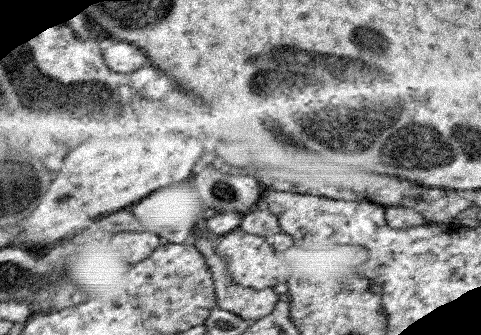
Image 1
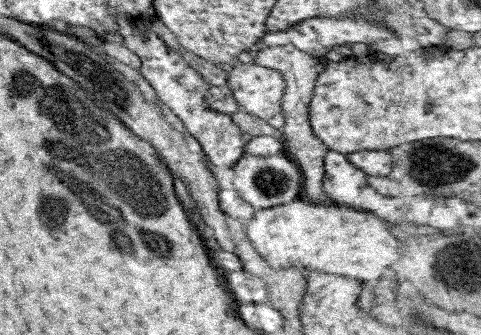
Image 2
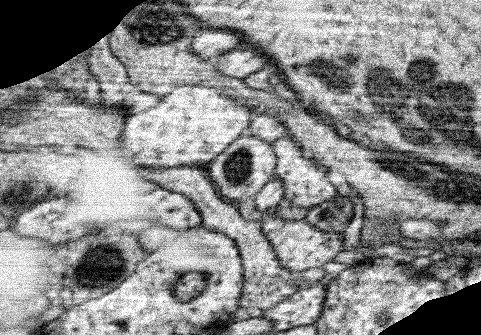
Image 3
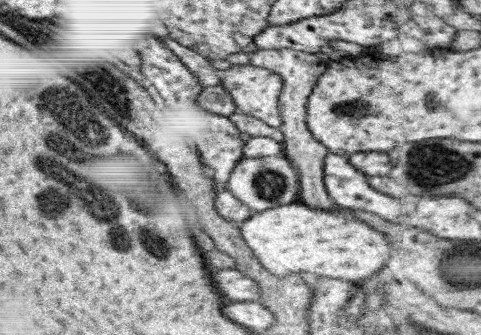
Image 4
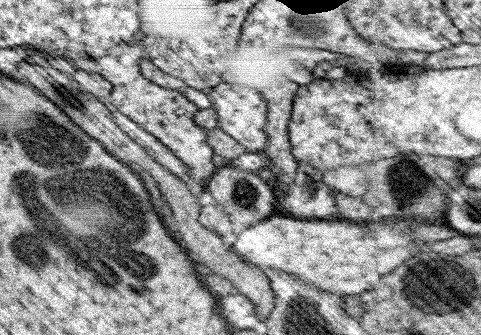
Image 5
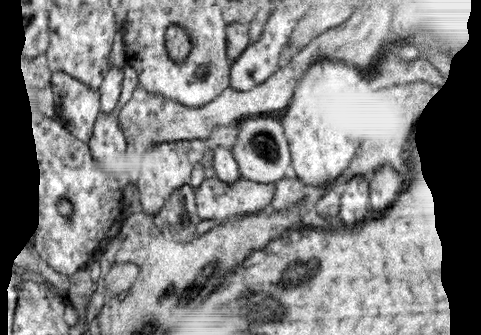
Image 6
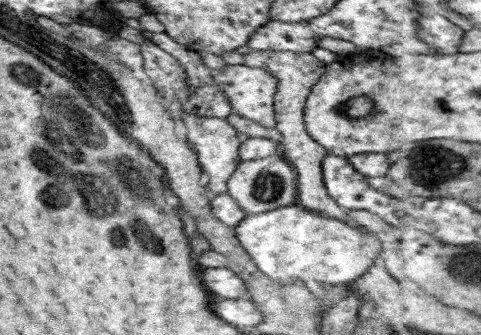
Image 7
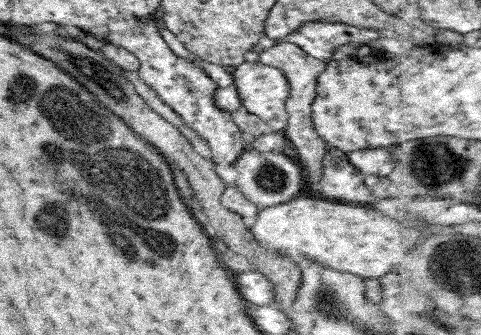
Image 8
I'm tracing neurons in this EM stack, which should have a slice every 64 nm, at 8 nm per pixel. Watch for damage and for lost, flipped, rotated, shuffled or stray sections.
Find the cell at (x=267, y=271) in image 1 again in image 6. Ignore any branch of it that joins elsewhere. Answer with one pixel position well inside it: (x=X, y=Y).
(x=165, y=166)

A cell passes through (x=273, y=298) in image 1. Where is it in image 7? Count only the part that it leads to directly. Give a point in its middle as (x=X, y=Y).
(x=297, y=73)

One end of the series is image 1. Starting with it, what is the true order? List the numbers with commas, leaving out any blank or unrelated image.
1, 5, 8, 2, 4, 7, 3, 6

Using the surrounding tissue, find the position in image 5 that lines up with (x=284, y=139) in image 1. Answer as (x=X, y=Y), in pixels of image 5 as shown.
(x=165, y=208)

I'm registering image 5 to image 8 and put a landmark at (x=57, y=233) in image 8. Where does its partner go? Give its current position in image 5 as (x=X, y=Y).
(x=32, y=257)

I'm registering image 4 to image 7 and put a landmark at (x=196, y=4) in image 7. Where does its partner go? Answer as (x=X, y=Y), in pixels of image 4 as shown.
(x=196, y=4)

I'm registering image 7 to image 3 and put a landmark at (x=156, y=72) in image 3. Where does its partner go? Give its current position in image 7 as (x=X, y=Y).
(x=294, y=312)

